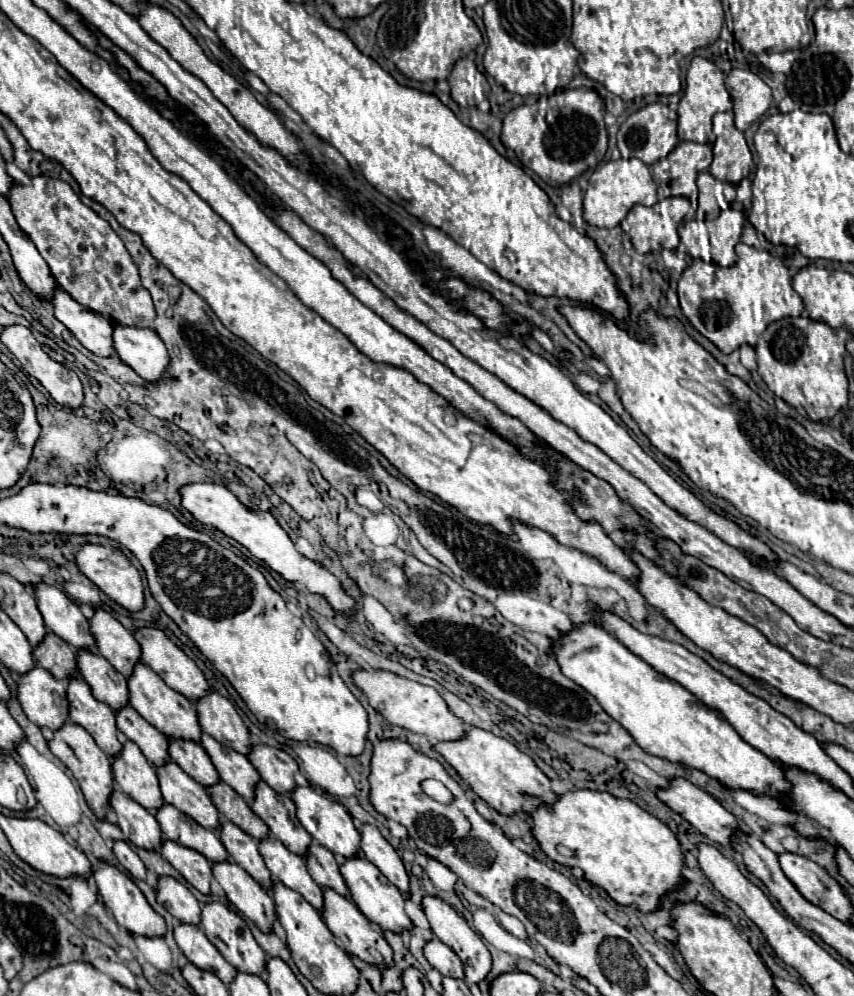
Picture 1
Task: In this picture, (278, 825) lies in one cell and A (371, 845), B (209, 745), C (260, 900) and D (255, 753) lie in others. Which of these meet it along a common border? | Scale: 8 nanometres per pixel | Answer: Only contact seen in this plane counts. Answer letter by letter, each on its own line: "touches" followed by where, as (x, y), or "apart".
A: apart
B: touches (253, 790)
C: apart
D: touches (273, 789)

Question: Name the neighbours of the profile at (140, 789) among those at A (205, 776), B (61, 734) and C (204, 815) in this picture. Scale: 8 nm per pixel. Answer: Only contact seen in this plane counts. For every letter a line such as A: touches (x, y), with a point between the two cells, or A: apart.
A: apart
B: touches (111, 773)
C: touches (159, 785)

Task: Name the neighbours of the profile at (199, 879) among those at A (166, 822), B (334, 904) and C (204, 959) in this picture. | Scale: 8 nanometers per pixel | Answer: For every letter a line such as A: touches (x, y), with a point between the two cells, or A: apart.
A: touches (188, 847)
B: apart
C: apart

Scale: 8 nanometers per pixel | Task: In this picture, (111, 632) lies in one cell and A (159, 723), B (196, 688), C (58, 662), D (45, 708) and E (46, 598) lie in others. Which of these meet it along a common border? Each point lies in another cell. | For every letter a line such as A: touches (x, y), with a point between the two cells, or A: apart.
A: touches (132, 668)
B: touches (138, 644)
C: apart
D: apart
E: touches (91, 635)

